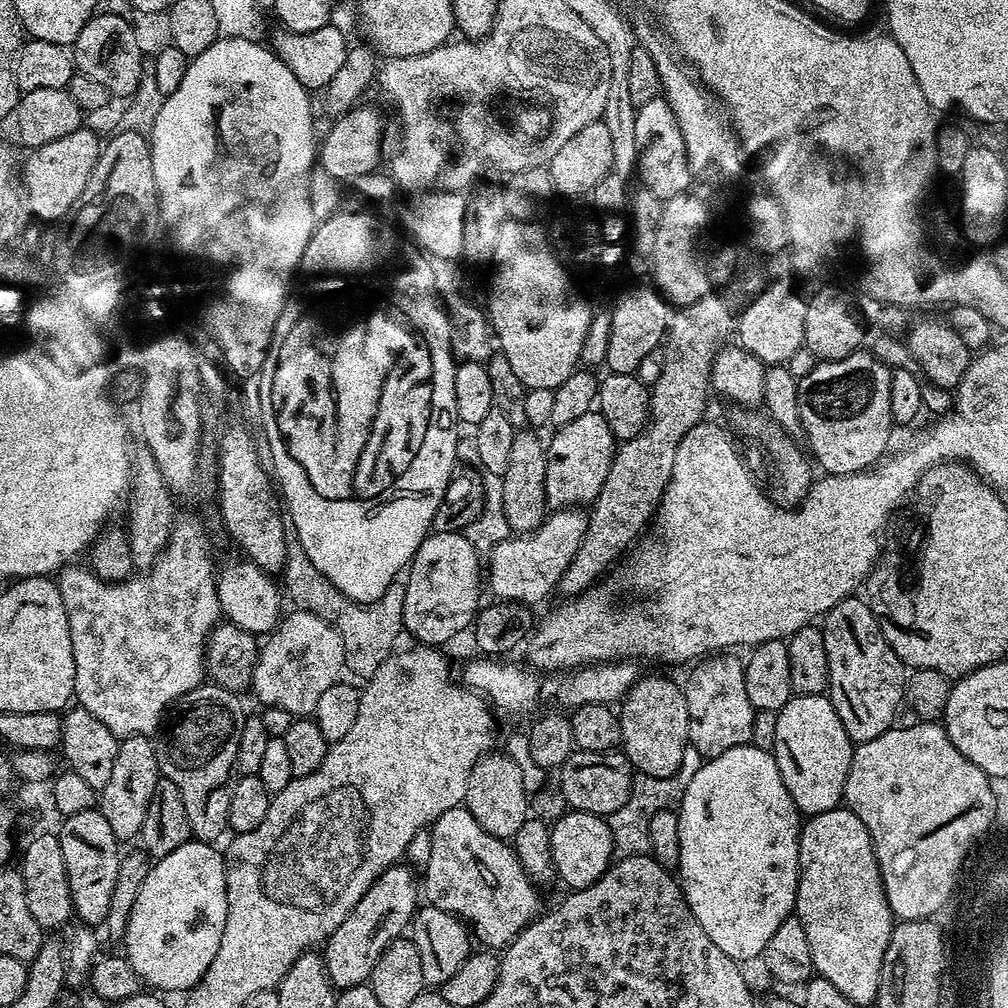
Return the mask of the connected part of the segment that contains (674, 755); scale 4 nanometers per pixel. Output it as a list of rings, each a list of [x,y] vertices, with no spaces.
[[[643,675],[619,705],[618,715],[622,751],[637,773],[666,778],[678,770],[682,754],[690,746],[686,698],[679,683],[664,676]]]

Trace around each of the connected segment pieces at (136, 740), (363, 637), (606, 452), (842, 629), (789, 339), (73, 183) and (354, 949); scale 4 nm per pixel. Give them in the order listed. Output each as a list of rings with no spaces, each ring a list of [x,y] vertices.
[[[126,736],[120,740],[118,754],[114,758],[114,771],[110,774],[106,786],[98,792],[98,810],[106,818],[110,830],[114,830],[116,839],[121,842],[135,841],[142,830],[146,818],[146,806],[154,794],[154,786],[162,779],[156,746],[151,739],[142,736]]]
[[[292,542],[289,543],[288,557],[282,571],[282,588],[287,599],[289,596],[299,611],[314,614],[336,629],[344,643],[345,669],[361,678],[375,674],[378,666],[382,666],[382,662],[393,651],[392,643],[395,642],[396,635],[401,635],[406,598],[403,583],[391,584],[386,594],[382,594],[382,598],[378,598],[373,604],[359,604],[357,600],[351,600],[349,596],[342,594],[342,590],[338,590],[338,586],[334,586],[334,582],[330,582],[330,578],[326,578],[326,574],[322,574],[322,570],[318,570],[314,562],[310,562],[299,542]]]
[[[598,410],[582,414],[582,418],[574,418],[574,422],[566,422],[566,426],[555,429],[551,433],[552,441],[546,444],[546,502],[549,509],[563,510],[591,505],[598,498],[598,490],[602,490],[602,482],[606,482],[606,474],[610,474],[610,462],[616,456],[618,441],[606,426],[606,418]]]
[[[847,596],[823,617],[822,631],[826,642],[828,691],[846,734],[856,744],[878,738],[897,723],[896,711],[906,700],[906,667],[886,642],[867,599]]]
[[[765,283],[744,305],[738,316],[738,343],[765,366],[787,365],[789,358],[804,347],[802,325],[806,319],[806,300],[788,284]]]
[[[82,126],[74,134],[58,138],[58,142],[29,151],[28,161],[22,164],[22,187],[29,213],[35,219],[37,216],[40,220],[63,221],[78,202],[82,190],[86,190],[86,182],[100,161],[101,147],[101,137],[96,137],[88,126]]]
[[[397,862],[373,882],[362,898],[358,898],[358,906],[346,914],[338,930],[328,936],[322,948],[324,973],[333,989],[353,988],[371,981],[378,958],[395,940],[401,939],[411,925],[418,907],[416,896],[418,900],[417,873],[411,867]]]

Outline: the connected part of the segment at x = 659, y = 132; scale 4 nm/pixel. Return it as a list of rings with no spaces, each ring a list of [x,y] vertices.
[[[657,98],[639,105],[632,120],[632,140],[636,143],[636,164],[640,167],[640,181],[659,200],[665,201],[689,191],[694,173],[688,164],[686,142],[682,142],[682,130],[678,130],[678,118],[670,110],[667,100]]]

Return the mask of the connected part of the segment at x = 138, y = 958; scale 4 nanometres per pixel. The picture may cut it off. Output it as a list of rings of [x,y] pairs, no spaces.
[[[187,840],[174,854],[159,857],[149,867],[146,882],[138,890],[122,952],[136,977],[157,993],[184,994],[195,988],[218,954],[222,930],[226,930],[228,899],[224,857],[216,847],[212,842]]]

